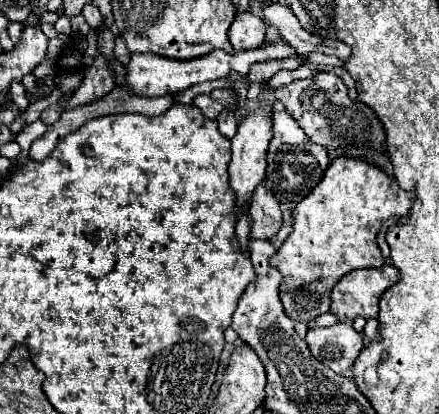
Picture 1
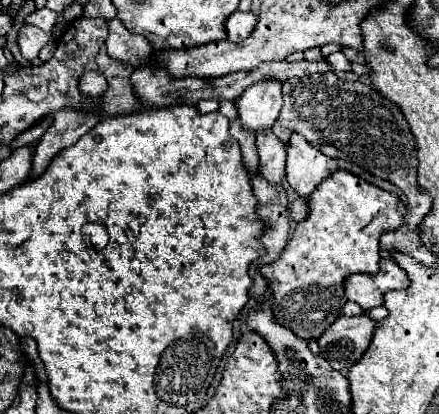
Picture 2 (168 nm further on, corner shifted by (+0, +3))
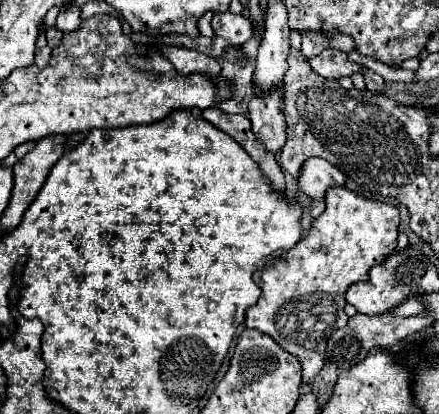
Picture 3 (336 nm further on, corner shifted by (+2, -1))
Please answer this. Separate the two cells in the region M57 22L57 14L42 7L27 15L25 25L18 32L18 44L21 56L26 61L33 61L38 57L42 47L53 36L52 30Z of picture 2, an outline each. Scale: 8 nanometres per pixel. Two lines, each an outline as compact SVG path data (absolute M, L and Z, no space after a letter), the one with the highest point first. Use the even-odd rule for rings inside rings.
M48 7L35 9L25 19L25 24L39 27L45 33L52 33L56 22L57 14L48 9Z
M25 24L18 32L18 44L21 56L26 61L33 61L38 57L42 47L48 43L53 33L45 33L39 27Z

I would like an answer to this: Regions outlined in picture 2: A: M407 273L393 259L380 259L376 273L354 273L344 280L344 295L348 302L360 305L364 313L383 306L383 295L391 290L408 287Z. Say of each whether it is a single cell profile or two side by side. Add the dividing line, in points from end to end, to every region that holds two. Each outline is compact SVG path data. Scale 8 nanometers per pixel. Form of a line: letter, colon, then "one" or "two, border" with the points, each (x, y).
A: one

